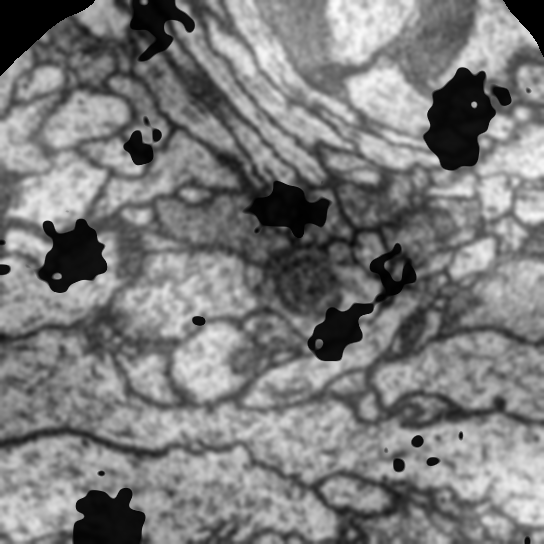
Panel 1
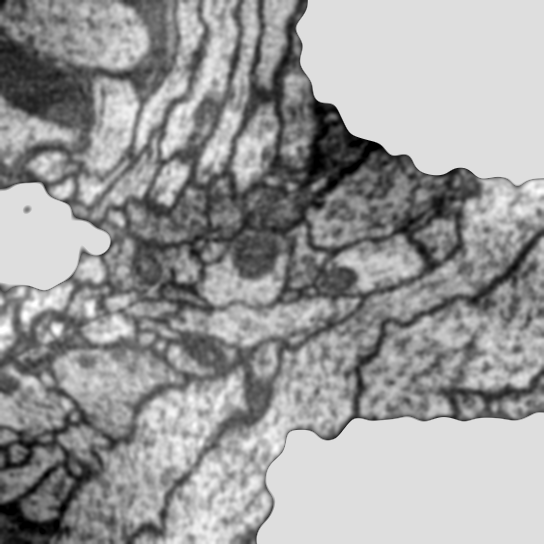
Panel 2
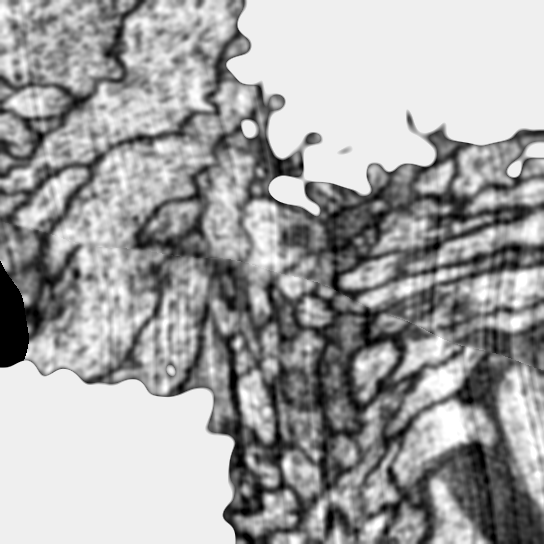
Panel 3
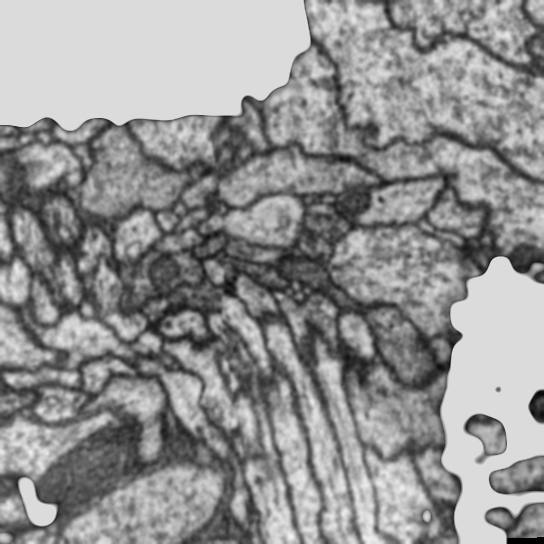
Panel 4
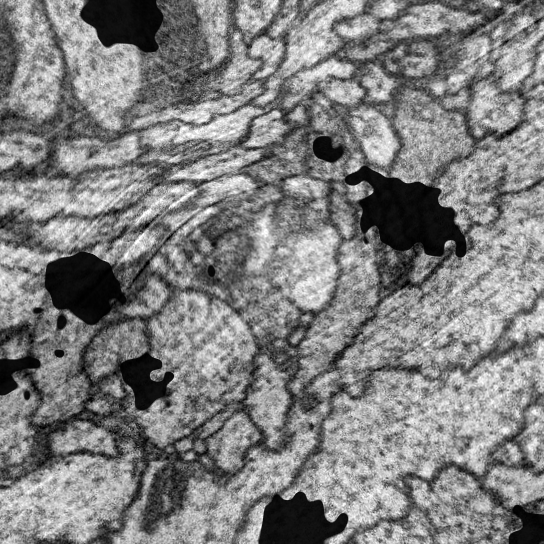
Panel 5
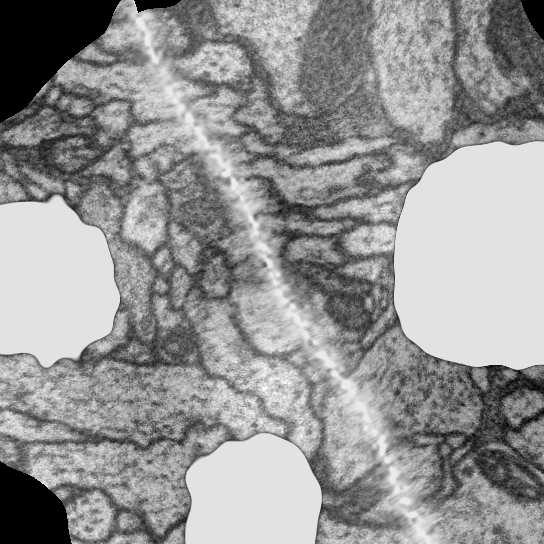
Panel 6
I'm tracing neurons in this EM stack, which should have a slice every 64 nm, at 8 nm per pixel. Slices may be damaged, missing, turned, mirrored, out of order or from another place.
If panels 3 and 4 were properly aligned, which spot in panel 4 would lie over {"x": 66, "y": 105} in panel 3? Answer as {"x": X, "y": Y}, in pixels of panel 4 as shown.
{"x": 384, "y": 8}

